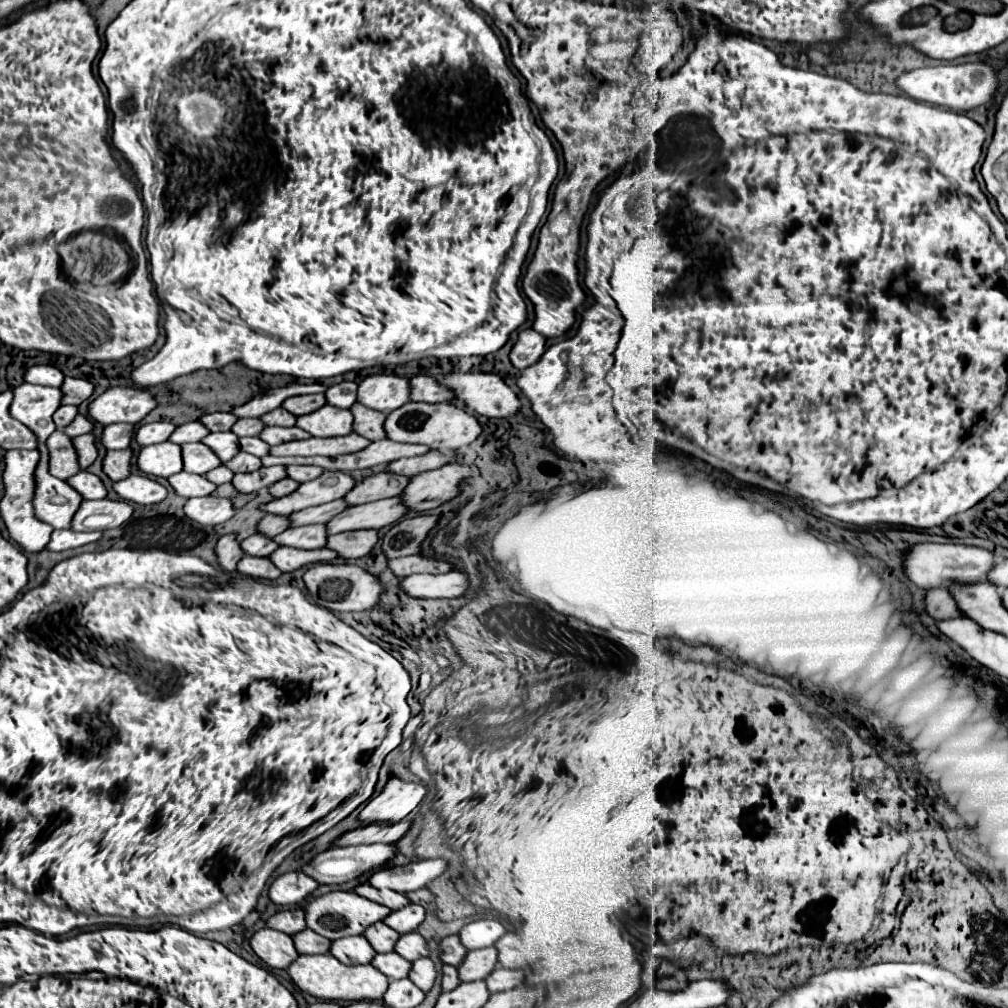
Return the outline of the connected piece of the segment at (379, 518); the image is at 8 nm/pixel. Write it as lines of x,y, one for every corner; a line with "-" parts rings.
397,497
381,499
381,501
349,507
347,511
339,513
335,519
327,523
327,531
329,533
355,531
355,529
343,529
343,527
387,529
387,527
393,527
399,519
405,519
409,513
411,511
407,511
407,505
403,503
403,499
397,499

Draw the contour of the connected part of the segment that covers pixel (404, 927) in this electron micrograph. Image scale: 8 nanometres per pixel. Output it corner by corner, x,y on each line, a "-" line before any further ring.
407,905
399,911
393,911
383,923
393,927
399,935
417,931
417,927
425,921
425,909
421,905

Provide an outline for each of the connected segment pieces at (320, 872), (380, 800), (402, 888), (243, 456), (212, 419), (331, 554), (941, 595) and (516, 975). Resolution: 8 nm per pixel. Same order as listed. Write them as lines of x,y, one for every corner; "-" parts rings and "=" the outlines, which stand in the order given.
355,845
355,847
333,847
317,855
303,871
319,883
339,885
361,877
367,871
385,867
399,849
395,845
=
393,777
377,797
365,803
359,819
363,823
399,823
421,805
425,795
427,789
421,783
407,783
=
423,859
403,867
385,867
371,875
369,883
377,889
387,887
399,893
411,893
427,887
431,881
447,871
445,859
=
239,453
229,463
223,463
223,465
227,465
235,473
251,473
261,467
261,459
255,455
249,455
249,453
=
209,413
201,417
201,423
205,423
211,431
231,431
231,427
239,421
233,413
=
279,547
275,553
269,555
269,559
285,573
285,571
297,571
305,565
319,563
319,561
333,561
337,559
337,553
329,547
321,547
315,551
299,551
295,547
=
945,587
927,591
927,613
935,619
955,619
955,615
963,615
959,611
959,605
955,599
951,599
951,593
=
497,967
485,981
489,991
509,991
523,985
523,975
527,975
527,969

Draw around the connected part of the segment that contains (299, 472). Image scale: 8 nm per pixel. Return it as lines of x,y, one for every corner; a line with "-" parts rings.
289,465
287,467
287,475
299,483
305,483
309,479
317,479
319,475
323,475
323,469
321,467
295,467
295,465

